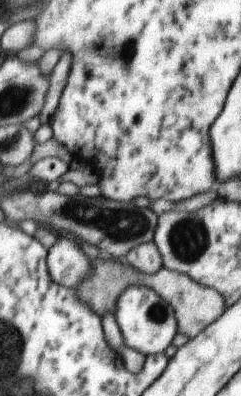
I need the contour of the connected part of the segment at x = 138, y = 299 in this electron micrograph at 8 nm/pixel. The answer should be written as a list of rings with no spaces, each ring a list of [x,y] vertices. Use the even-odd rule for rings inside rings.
[[[128,285],[122,294],[118,295],[113,315],[124,345],[144,356],[163,352],[178,331],[173,307],[170,307],[166,300],[162,300],[157,292],[144,285]]]

